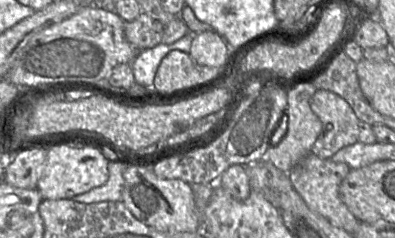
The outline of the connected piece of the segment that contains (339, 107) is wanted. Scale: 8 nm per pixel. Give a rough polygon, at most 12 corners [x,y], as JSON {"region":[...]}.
{"region":[[316,90],[322,123],[312,154],[330,159],[358,141],[360,120],[345,99]]}

